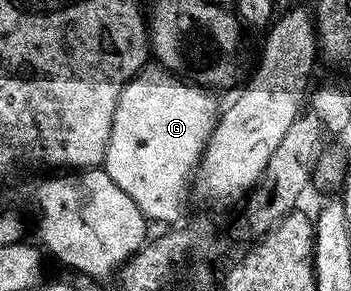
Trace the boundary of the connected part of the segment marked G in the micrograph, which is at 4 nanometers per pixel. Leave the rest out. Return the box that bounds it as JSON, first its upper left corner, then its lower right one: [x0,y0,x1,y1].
[103,71,219,222]

